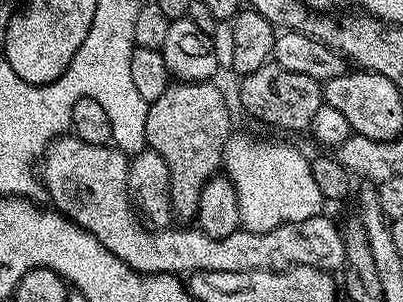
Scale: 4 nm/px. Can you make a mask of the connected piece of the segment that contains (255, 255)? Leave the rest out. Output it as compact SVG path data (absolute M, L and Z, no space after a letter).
M66 134L54 140L45 151L39 176L45 179L45 188L53 199L52 207L56 211L62 216L68 216L80 228L87 229L104 248L115 254L115 258L136 272L271 272L298 264L326 270L341 270L345 267L345 237L342 229L335 221L328 220L325 214L280 224L266 232L238 230L222 240L211 238L193 226L150 230L131 207L127 190L129 161L130 157L116 146L91 146L77 136Z

